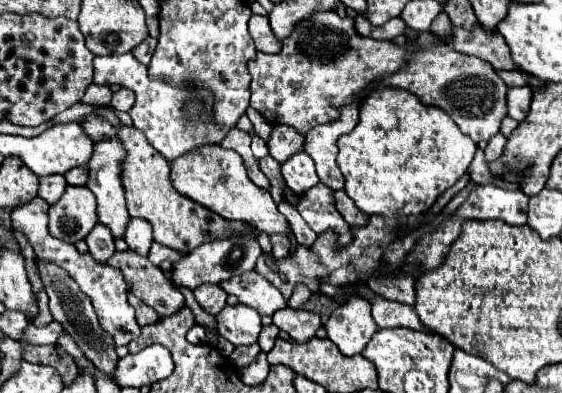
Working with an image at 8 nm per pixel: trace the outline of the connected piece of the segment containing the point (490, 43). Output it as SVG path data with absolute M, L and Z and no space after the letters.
M475 25L471 31L461 29L461 27L453 27L453 29L455 29L455 35L447 45L453 47L455 51L489 61L497 71L519 69L515 67L515 63L511 63L511 53L507 51L507 43L501 35L497 33L487 35L481 25Z

